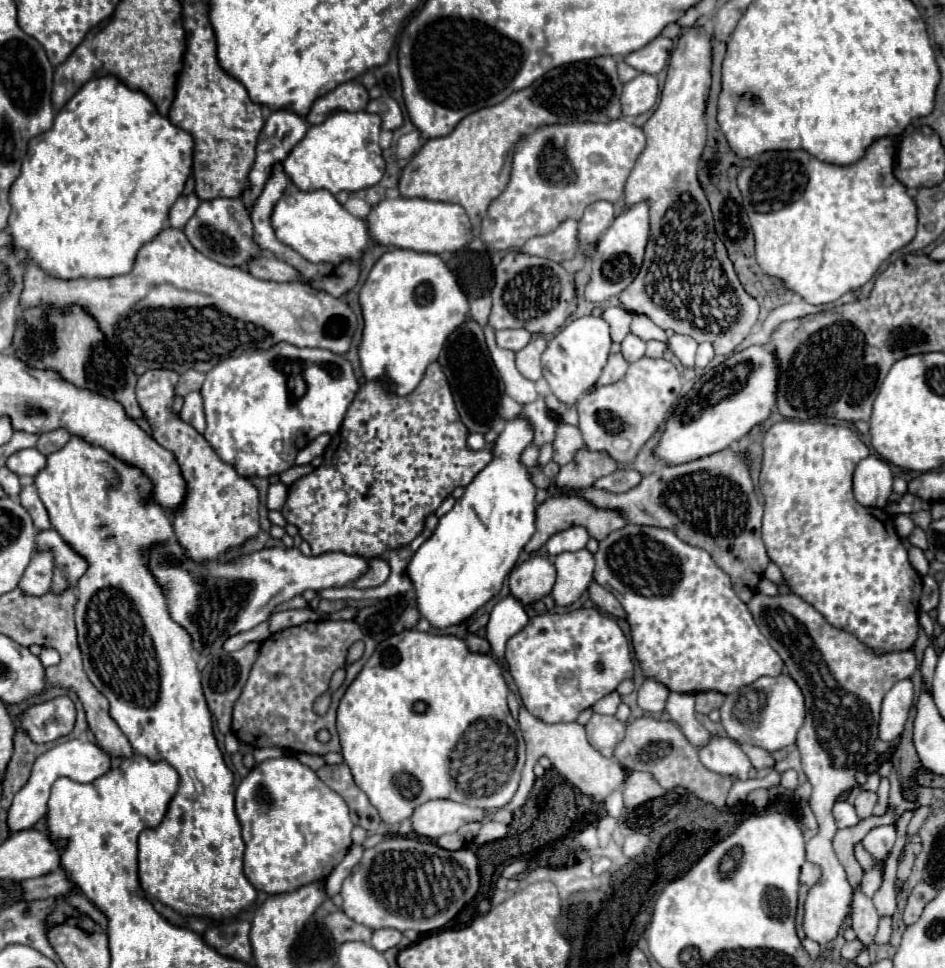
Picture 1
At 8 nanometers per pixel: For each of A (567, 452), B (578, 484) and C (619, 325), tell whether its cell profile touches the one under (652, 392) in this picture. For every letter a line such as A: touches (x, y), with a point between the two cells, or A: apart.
A: touches (582, 436)
B: touches (606, 454)
C: apart

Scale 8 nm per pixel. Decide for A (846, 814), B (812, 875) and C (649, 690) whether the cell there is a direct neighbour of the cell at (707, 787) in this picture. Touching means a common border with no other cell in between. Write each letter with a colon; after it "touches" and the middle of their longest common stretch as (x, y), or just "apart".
A: apart
B: apart
C: touches (650, 714)

